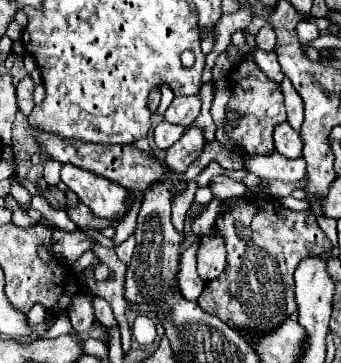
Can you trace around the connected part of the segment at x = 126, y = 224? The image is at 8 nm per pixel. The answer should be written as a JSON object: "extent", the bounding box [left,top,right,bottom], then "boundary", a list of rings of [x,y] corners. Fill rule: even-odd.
{"extent":[112,195,143,246],"boundary":[[[143,195],[136,196],[136,203],[133,205],[128,214],[119,221],[115,228],[115,235],[112,238],[115,246],[119,246],[124,240],[126,240],[130,235],[132,235],[136,228],[136,219],[141,207],[143,200]]]}

